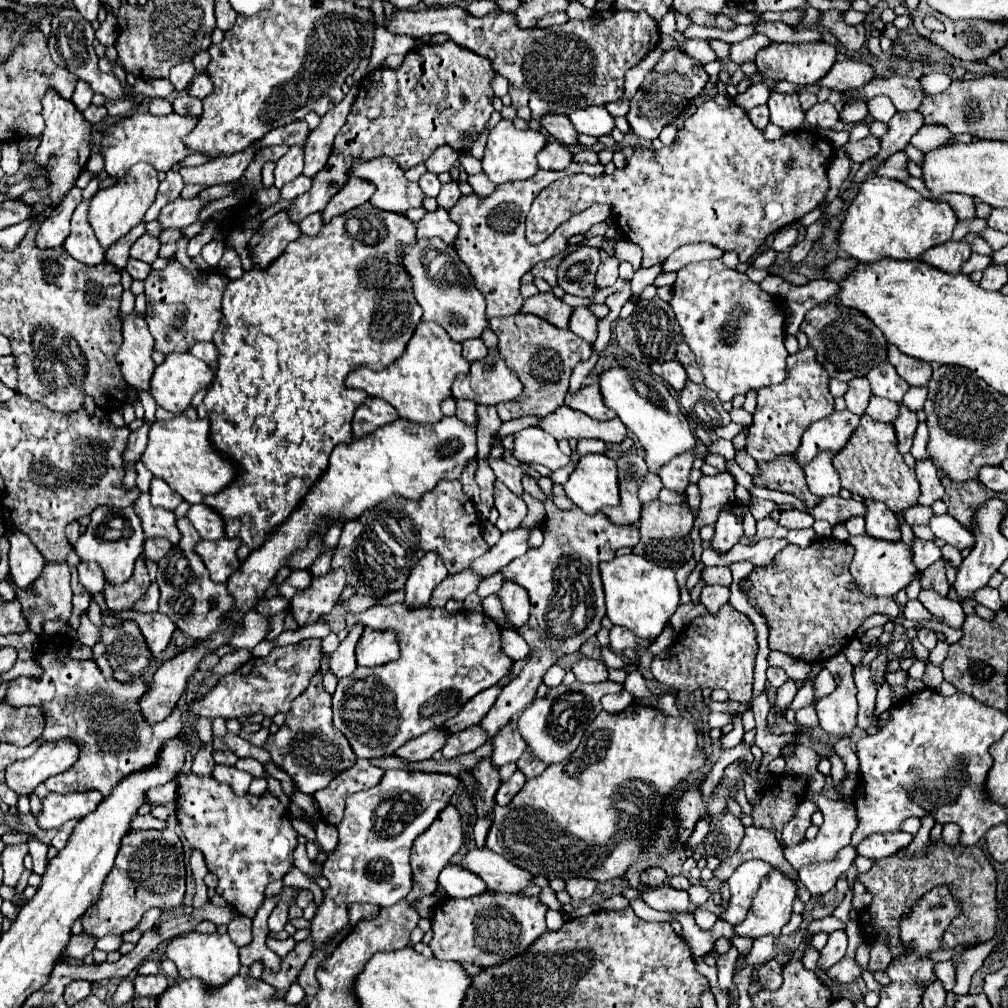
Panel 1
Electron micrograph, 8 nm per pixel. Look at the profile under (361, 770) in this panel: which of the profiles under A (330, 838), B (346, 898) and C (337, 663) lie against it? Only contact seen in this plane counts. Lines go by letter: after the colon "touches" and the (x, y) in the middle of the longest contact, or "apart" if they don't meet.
A: touches (328, 823)
B: touches (359, 791)
C: apart

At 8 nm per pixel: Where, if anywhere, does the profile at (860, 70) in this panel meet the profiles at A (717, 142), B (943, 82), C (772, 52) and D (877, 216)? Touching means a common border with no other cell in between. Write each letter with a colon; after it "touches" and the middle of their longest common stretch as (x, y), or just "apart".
A: apart
B: apart
C: touches (827, 71)
D: apart

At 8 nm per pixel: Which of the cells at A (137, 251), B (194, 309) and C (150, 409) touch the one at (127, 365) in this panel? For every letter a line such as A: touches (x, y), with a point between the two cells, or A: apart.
A: apart
B: touches (150, 332)
C: touches (143, 390)

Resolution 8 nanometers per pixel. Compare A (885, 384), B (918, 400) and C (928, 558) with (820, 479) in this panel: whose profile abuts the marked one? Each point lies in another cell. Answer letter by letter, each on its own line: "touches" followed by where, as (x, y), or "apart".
A: apart
B: apart
C: apart

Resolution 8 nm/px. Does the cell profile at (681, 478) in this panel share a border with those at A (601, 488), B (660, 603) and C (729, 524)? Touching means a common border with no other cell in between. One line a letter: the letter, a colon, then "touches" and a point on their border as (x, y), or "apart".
A: apart
B: apart
C: apart

